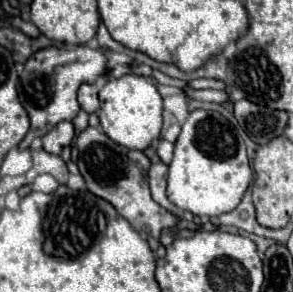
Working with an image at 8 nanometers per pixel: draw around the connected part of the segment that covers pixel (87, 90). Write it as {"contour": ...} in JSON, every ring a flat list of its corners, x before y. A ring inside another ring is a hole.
{"contour":[[82,83,78,89,78,103,86,113,98,111,98,85,96,83]]}

